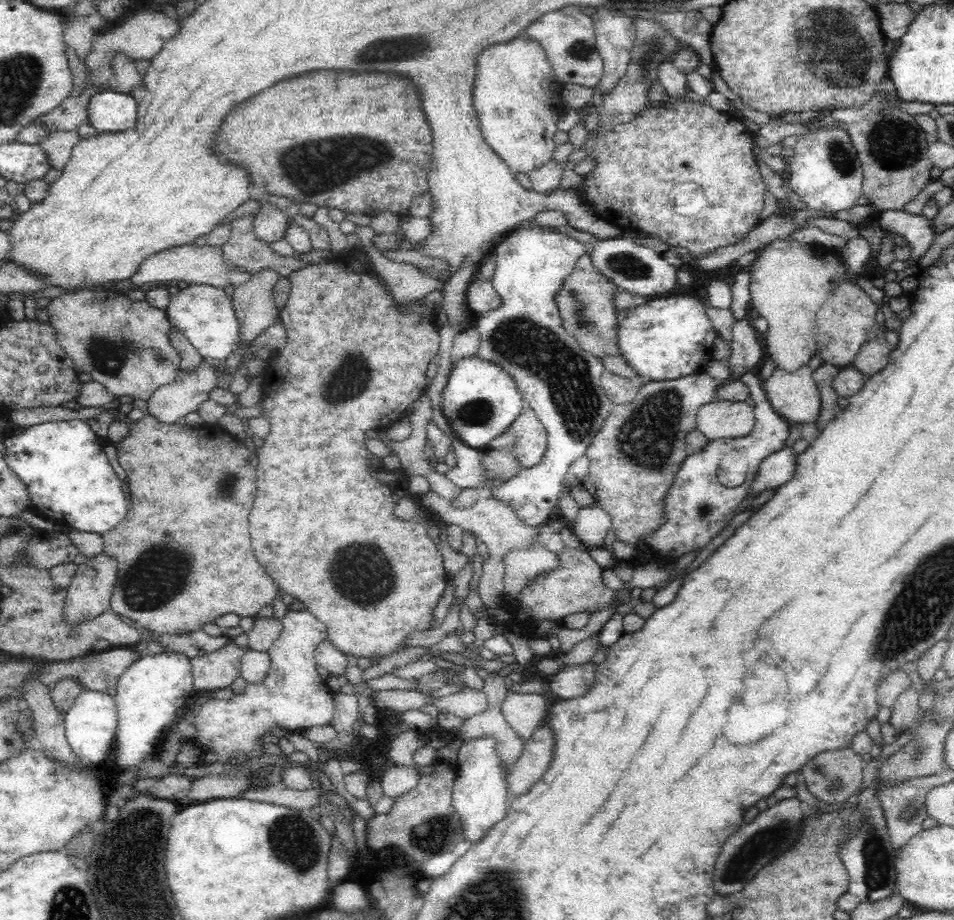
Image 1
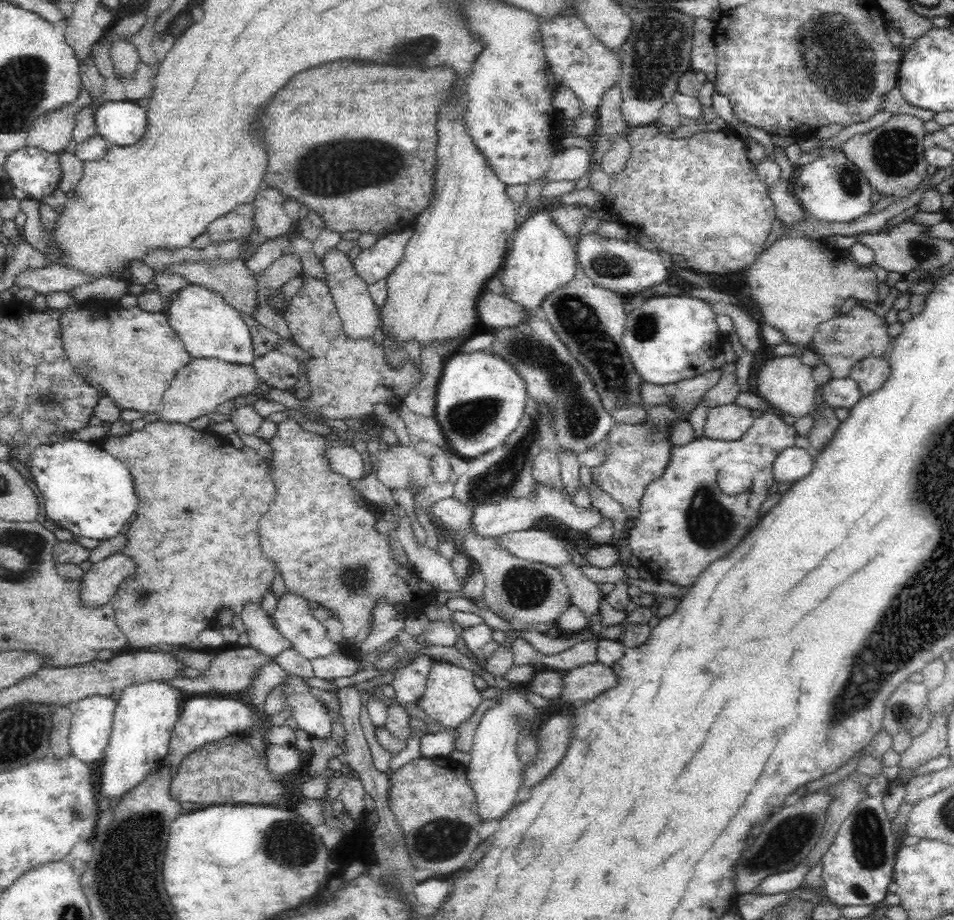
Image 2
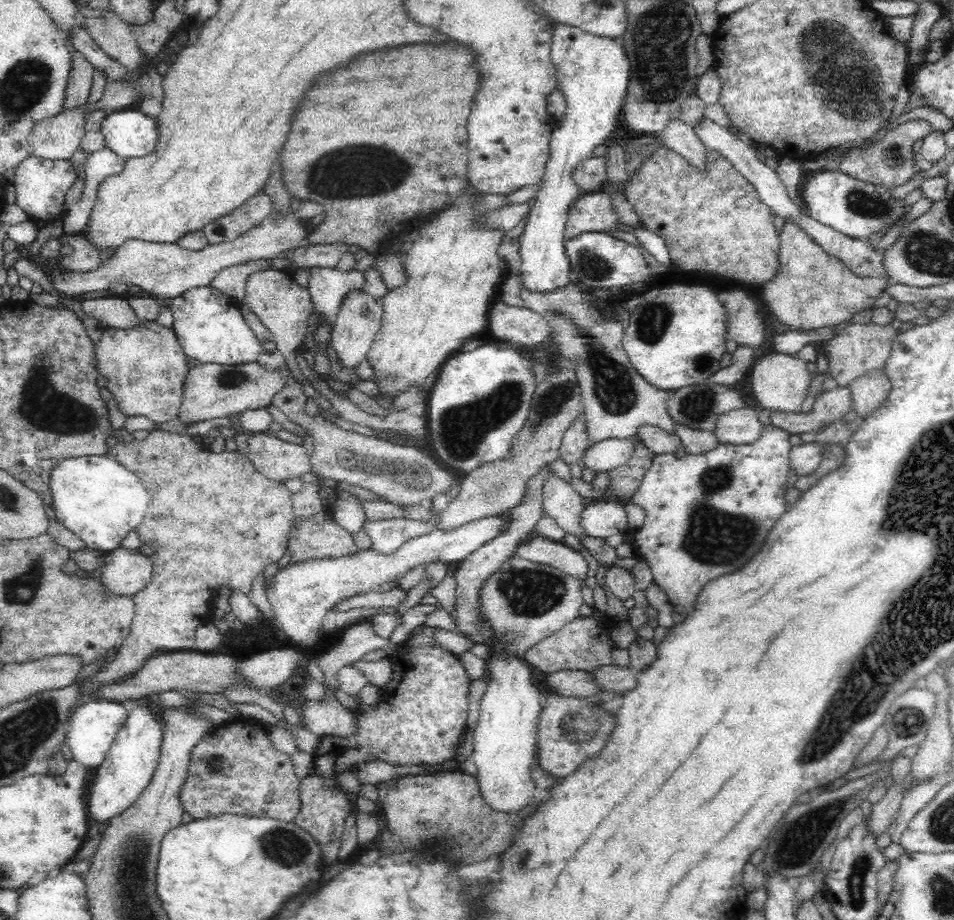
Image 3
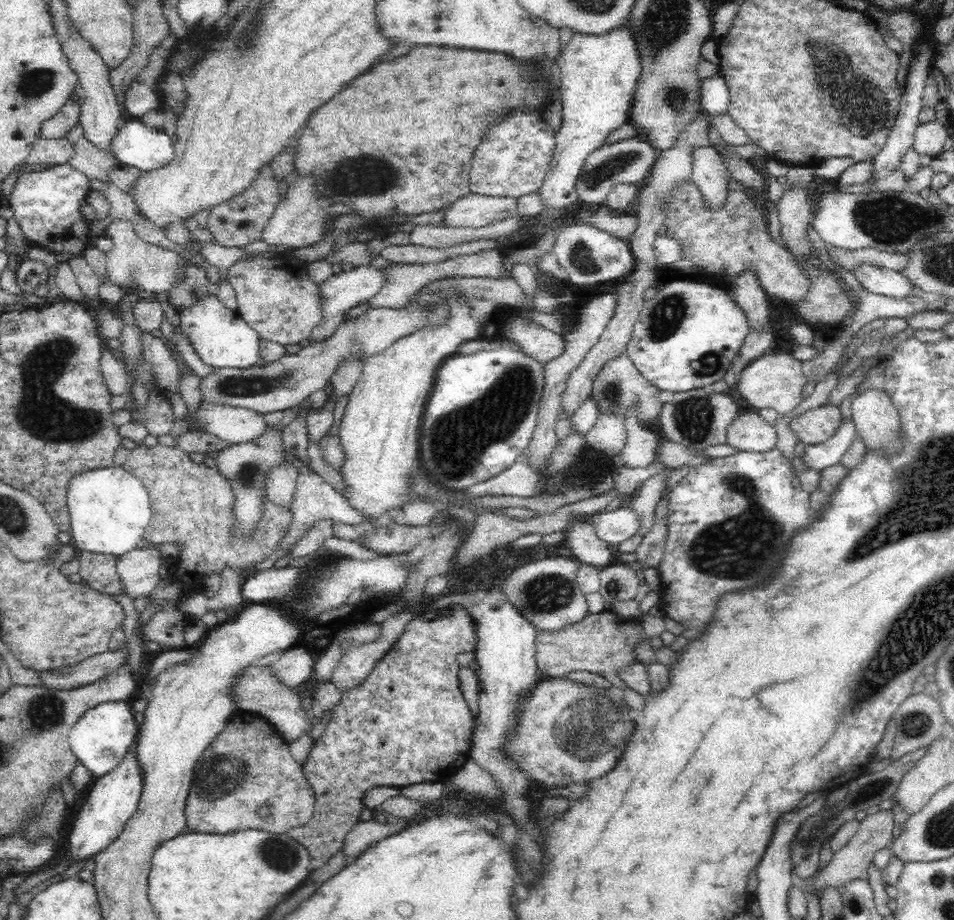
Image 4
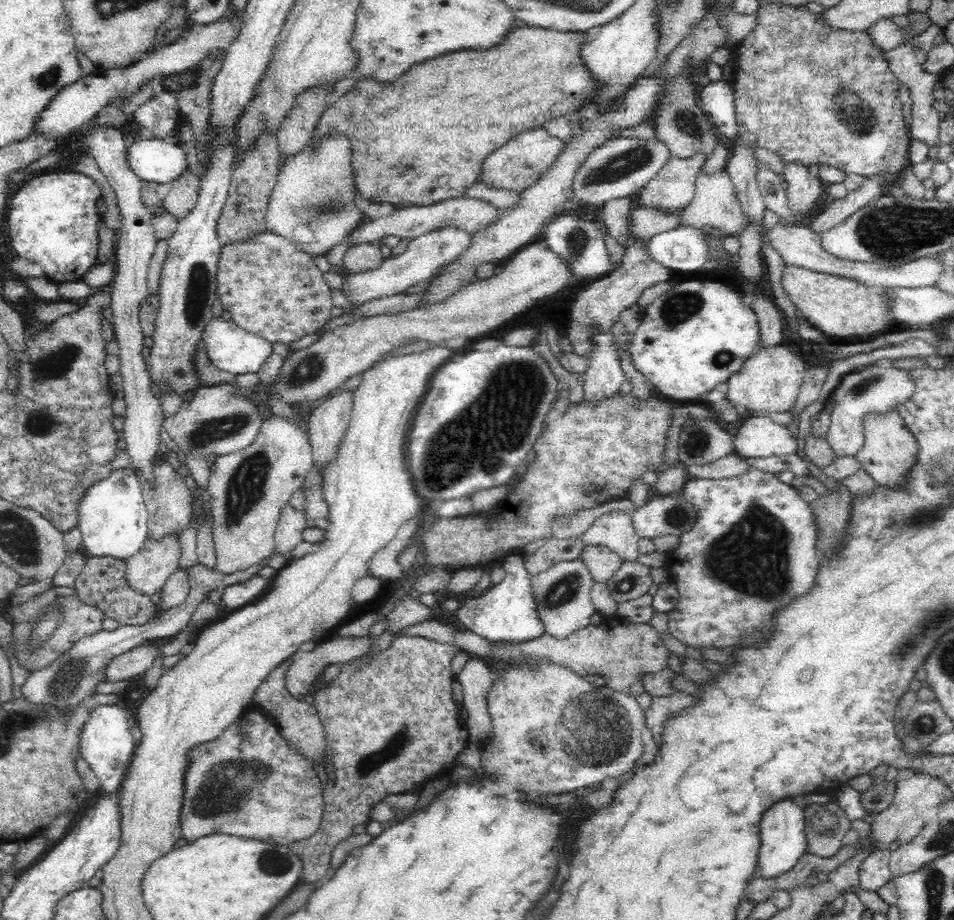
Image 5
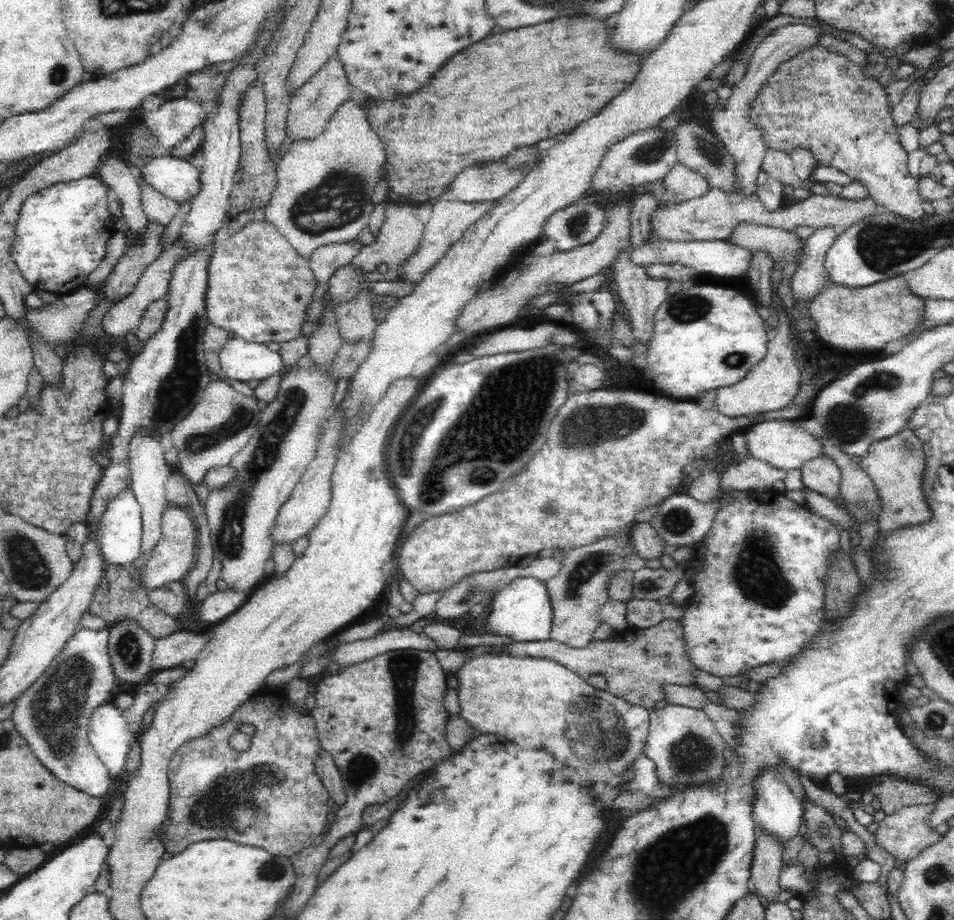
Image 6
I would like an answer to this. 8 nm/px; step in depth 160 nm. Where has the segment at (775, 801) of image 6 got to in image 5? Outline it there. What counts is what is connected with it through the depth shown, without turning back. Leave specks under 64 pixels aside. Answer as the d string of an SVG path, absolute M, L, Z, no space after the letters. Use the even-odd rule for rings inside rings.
M784 798L764 811L760 818L760 849L757 876L764 879L775 878L790 871L803 854L807 852L804 811L798 801Z

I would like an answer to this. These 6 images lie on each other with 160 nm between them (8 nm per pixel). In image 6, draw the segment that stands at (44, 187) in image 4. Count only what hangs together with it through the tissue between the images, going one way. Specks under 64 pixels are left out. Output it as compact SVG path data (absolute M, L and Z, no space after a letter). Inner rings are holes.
M95 175L56 183L25 199L17 218L11 251L18 271L34 291L52 292L58 297L69 295L82 287L86 276L98 268L106 254L107 242L116 232L115 218L109 211L108 191Z

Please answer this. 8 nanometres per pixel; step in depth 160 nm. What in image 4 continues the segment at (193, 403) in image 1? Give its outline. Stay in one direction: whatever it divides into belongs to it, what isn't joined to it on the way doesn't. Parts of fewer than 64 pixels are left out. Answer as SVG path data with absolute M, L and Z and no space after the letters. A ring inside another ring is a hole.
M436 304L434 308L428 310L409 309L404 306L400 309L393 308L369 308L364 314L350 320L342 320L338 324L334 334L326 340L310 341L305 348L301 348L296 354L284 355L284 358L278 359L277 362L262 364L261 367L249 367L248 370L238 369L216 369L214 374L210 374L201 381L201 396L209 404L222 404L236 408L246 408L254 410L258 414L270 414L278 410L288 410L295 406L300 406L303 401L309 400L309 397L330 385L332 376L344 363L361 360L366 362L371 355L379 355L385 351L397 339L404 338L405 335L412 334L414 331L420 331L421 327L440 327L445 319L449 318L449 313L445 312L444 304Z

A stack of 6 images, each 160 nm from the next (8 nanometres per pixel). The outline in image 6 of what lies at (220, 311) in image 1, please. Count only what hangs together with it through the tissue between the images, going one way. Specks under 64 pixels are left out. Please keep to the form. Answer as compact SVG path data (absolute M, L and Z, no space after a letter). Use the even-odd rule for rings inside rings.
M236 336L228 339L219 356L226 380L250 385L274 376L283 368L280 355L265 344L246 342Z

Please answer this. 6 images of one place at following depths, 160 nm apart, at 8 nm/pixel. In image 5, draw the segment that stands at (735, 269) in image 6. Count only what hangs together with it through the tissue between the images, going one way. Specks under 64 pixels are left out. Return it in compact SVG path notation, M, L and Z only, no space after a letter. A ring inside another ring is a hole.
M680 227L646 240L651 257L673 272L698 272L709 261L709 245L704 231Z

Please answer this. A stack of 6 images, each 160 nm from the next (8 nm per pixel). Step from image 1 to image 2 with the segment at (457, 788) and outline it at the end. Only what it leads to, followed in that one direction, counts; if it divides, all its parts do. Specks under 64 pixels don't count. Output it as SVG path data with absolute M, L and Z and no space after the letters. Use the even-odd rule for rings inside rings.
M504 691L495 706L488 709L478 723L471 746L472 760L465 766L466 778L475 794L475 815L482 823L502 818L514 805L521 788L523 764L516 752L517 722L534 719L536 708L522 692Z

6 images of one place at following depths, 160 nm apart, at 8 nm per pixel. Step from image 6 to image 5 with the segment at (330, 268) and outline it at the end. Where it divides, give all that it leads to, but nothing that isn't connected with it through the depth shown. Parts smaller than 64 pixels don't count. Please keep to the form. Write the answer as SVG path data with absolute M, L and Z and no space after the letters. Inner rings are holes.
M470 197L444 199L442 202L421 207L412 205L411 207L402 208L389 216L383 216L378 219L367 219L366 222L349 234L344 243L346 243L346 247L350 248L379 245L381 240L386 236L398 236L401 239L412 240L417 236L432 232L432 230L438 230L442 226L448 226L448 224L470 234L480 226L494 222L498 218L498 212L499 210L494 208L489 203L489 200L470 199Z

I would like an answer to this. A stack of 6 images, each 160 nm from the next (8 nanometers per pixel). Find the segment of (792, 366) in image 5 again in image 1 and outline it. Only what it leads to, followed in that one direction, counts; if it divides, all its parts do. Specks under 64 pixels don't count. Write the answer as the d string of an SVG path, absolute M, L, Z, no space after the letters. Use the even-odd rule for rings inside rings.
M808 366L796 373L776 369L764 380L763 388L772 409L789 424L816 424L819 420L822 400Z

